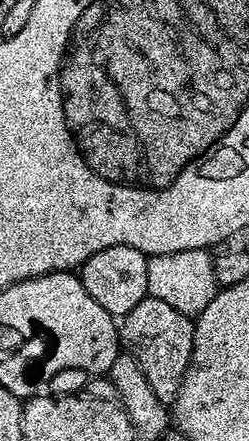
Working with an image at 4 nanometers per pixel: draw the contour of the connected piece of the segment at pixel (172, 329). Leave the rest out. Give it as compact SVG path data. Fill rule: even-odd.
M147 297L136 309L121 316L118 338L125 354L136 357L140 369L144 369L144 377L148 377L148 385L152 385L156 397L160 397L162 403L173 404L180 393L180 385L184 385L192 357L194 324L191 316L172 309L165 301Z

